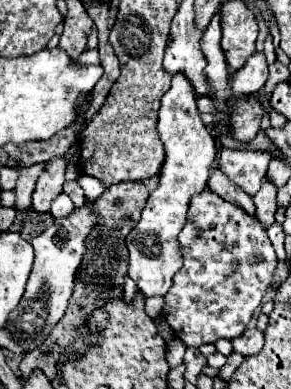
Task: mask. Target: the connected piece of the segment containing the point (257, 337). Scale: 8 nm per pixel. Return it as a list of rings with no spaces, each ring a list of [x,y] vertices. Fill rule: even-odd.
[[[247,328],[239,338],[233,340],[233,352],[241,356],[253,356],[263,348],[263,332],[257,328]]]

